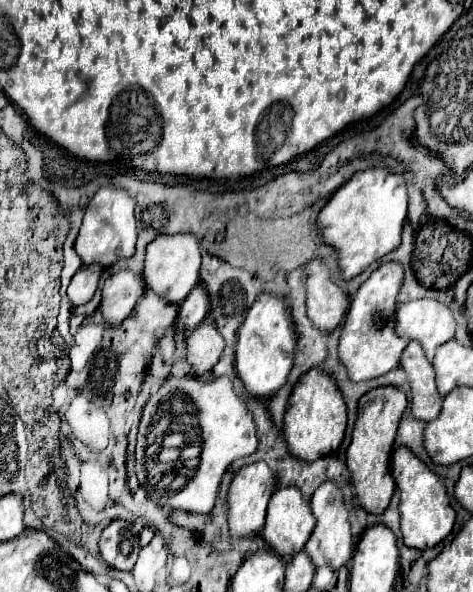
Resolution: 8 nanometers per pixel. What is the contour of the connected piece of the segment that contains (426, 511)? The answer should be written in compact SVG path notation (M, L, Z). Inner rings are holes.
M398 447L392 453L392 477L400 491L400 517L404 545L412 549L430 549L446 539L454 527L454 509L450 507L444 483L410 449Z

